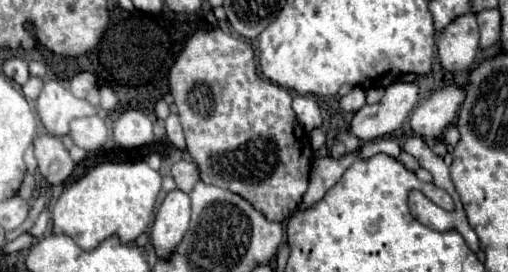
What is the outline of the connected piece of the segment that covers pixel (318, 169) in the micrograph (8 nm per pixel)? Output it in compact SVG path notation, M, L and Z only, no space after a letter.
M360 147L354 153L341 159L318 157L314 161L314 167L312 167L312 173L310 173L310 185L308 185L308 191L302 199L300 211L306 211L308 207L312 207L312 203L320 201L342 179L344 171L354 163L358 150L360 150Z

